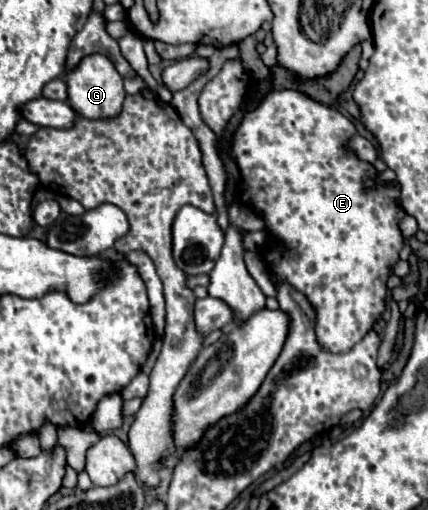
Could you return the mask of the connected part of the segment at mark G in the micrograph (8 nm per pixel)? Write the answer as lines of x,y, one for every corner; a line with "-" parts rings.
102,54
84,56
78,62
78,66
68,72
66,84
68,84
70,106
80,116
96,120
96,118
112,118
112,116
120,114
126,92
124,92
124,86
122,86
122,76
118,74
118,70
112,66
112,62
106,56
102,56

